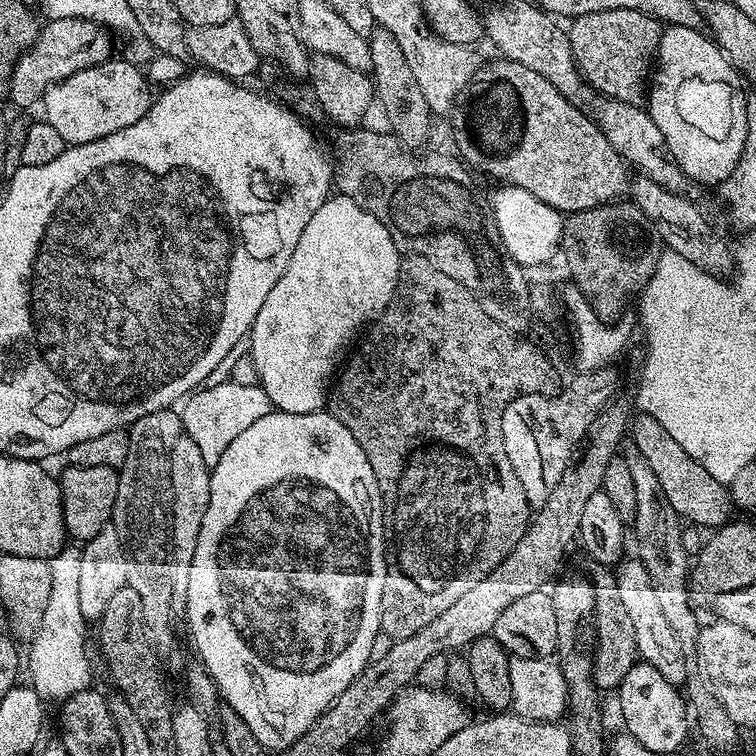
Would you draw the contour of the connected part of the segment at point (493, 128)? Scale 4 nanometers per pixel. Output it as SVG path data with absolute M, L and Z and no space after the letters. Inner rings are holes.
M496 58L493 64L481 63L468 84L457 94L451 120L456 148L469 169L477 168L493 176L501 185L522 187L561 214L619 201L629 191L629 169L618 150L606 142L606 134L602 134L587 112L575 108L554 85L542 78L542 74L522 66L522 62Z

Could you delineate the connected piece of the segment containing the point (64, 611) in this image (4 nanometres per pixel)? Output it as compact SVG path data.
M65 546L57 556L53 556L50 561L50 574L52 577L50 578L50 602L46 602L46 614L42 614L42 626L38 626L38 634L36 637L31 640L30 647L32 648L28 652L26 652L26 672L28 668L28 672L33 676L36 681L34 681L35 687L38 689L41 697L45 701L51 702L51 700L57 700L57 702L63 702L68 700L74 694L78 694L82 690L86 690L87 688L93 687L94 681L92 681L92 666L88 662L88 630L86 627L86 621L84 619L84 615L82 614L82 606L78 606L78 578L80 577L80 571L82 567L82 551L79 547L72 548L76 546Z

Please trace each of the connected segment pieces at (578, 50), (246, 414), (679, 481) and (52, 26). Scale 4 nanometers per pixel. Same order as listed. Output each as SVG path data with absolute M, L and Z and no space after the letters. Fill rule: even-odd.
M606 10L582 14L571 21L568 41L576 69L601 96L622 102L643 105L646 100L646 81L654 68L654 57L660 45L661 21L638 10Z
M226 380L209 386L191 393L183 403L180 412L185 435L196 438L203 461L211 468L217 464L218 458L225 453L230 443L242 434L243 430L252 426L258 418L264 418L266 414L273 411L273 407L269 396L258 384L242 386L236 381Z
M640 414L631 421L630 442L638 446L642 458L650 462L650 470L658 477L659 484L666 494L666 502L676 511L680 518L683 518L689 525L699 526L701 529L715 530L727 523L734 512L734 505L729 489L719 484L654 418Z
M78 18L48 20L41 27L38 38L16 60L12 77L6 82L8 96L20 108L28 108L39 101L51 84L62 82L76 72L106 62L112 55L112 40L109 29L99 24Z

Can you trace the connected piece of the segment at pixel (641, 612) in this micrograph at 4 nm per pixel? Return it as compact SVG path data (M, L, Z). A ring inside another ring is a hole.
M624 558L620 560L614 575L622 606L626 606L626 611L630 613L630 623L634 625L634 642L639 659L654 666L654 670L658 670L658 674L662 674L666 682L677 686L683 685L689 679L688 664L684 661L686 653L674 632L670 630L670 622L666 622L662 606L658 603L658 594L654 594L650 574L646 574L646 566L642 566L642 562L635 558Z

